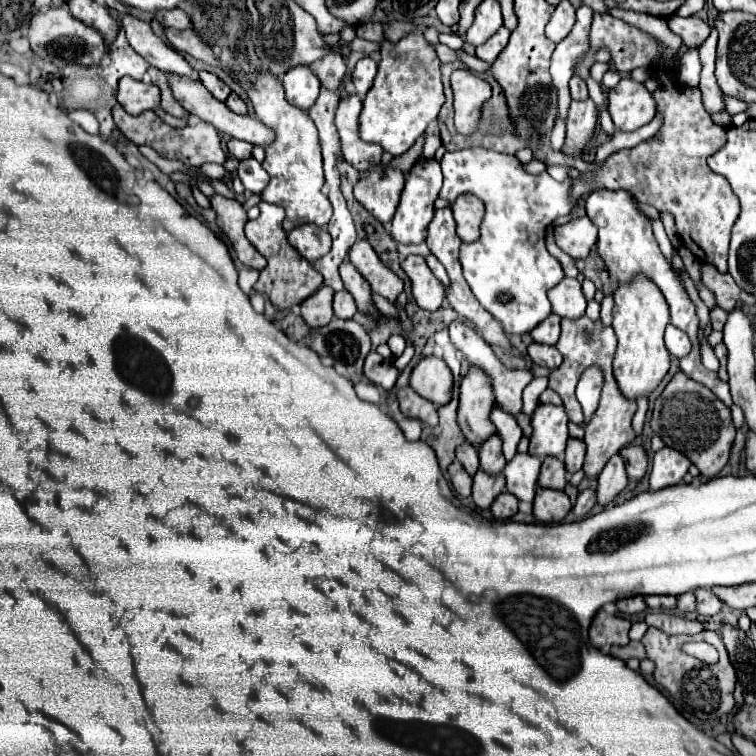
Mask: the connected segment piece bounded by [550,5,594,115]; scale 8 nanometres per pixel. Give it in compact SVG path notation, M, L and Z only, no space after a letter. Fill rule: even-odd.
M580 7L576 11L576 23L568 37L564 37L552 55L552 83L558 89L558 111L560 115L566 115L568 103L570 103L570 91L568 91L568 81L574 75L574 69L578 61L590 51L590 23L592 23L594 11L590 7Z

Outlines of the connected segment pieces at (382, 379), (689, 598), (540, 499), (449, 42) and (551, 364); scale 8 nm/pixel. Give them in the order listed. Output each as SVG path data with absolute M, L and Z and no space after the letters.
M370 351L366 357L366 363L364 363L364 375L374 385L380 385L382 389L390 391L396 385L398 369L392 365L390 359L382 359L376 351Z
M684 593L684 595L678 595L678 609L682 609L684 613L694 613L696 611L696 597L694 593Z
M536 489L534 499L534 517L540 523L560 523L572 509L572 503L564 491L556 489Z
M441 33L439 35L439 42L447 45L451 49L458 50L463 47L464 39L457 33Z
M532 343L528 347L528 355L536 365L548 367L548 369L556 369L562 363L562 355L556 347L552 345L544 345L544 343Z

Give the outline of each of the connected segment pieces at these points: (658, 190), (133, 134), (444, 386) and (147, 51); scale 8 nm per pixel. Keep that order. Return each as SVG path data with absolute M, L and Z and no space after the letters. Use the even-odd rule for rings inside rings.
M658 59L652 61L652 73L664 81L662 87L654 93L654 101L658 113L664 117L664 125L652 139L632 149L620 149L612 153L608 161L596 169L594 163L586 163L580 155L568 157L562 151L554 151L548 137L540 137L540 143L534 149L534 159L542 161L548 167L564 165L579 170L581 174L590 171L596 173L590 183L578 181L574 185L574 201L589 194L589 191L596 190L596 187L628 189L640 203L654 205L658 211L674 215L682 245L688 247L696 259L708 261L720 273L726 273L732 225L740 213L740 207L728 181L712 173L706 165L706 159L724 145L726 129L712 123L710 113L704 109L700 89L680 85L672 69L658 67Z
M114 105L112 109L114 115L114 123L116 127L134 143L134 145L148 145L152 149L156 149L162 157L166 159L176 159L182 161L184 165L192 165L192 167L202 167L204 163L220 163L224 165L228 155L222 147L222 137L218 135L218 131L204 123L204 121L196 121L192 125L186 125L182 129L174 129L170 125L166 125L154 111L146 111L138 117L128 115L120 105Z
M428 355L424 357L410 375L410 387L436 407L446 405L452 399L452 371L444 359Z
M118 15L118 19L126 31L126 37L132 49L140 53L152 67L160 69L162 73L194 77L194 69L190 67L190 63L178 51L168 47L160 37L156 37L148 23L132 15Z

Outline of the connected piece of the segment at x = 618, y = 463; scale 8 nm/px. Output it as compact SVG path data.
M616 453L606 467L602 469L602 473L598 475L598 503L600 505L608 505L612 503L612 499L628 485L628 475L626 475L626 465L624 459Z

